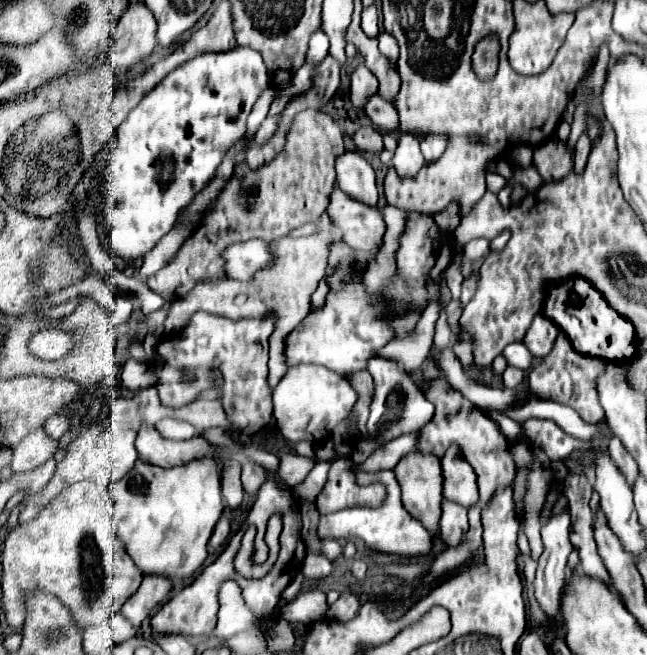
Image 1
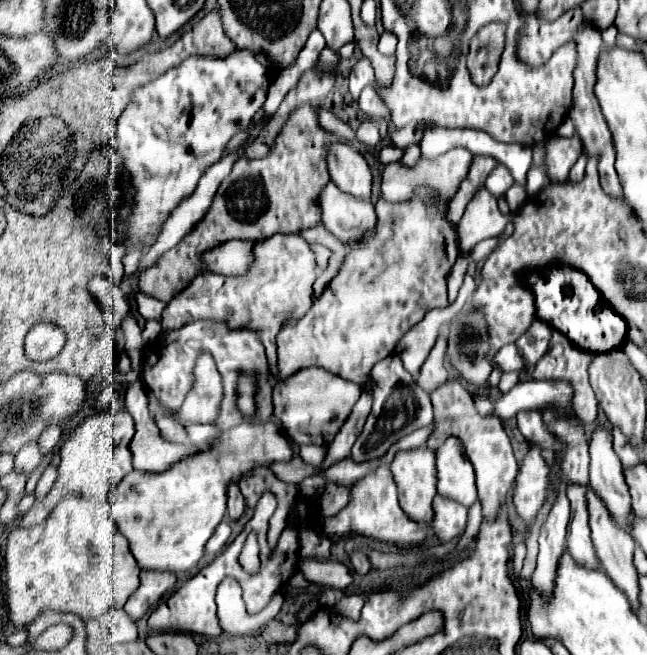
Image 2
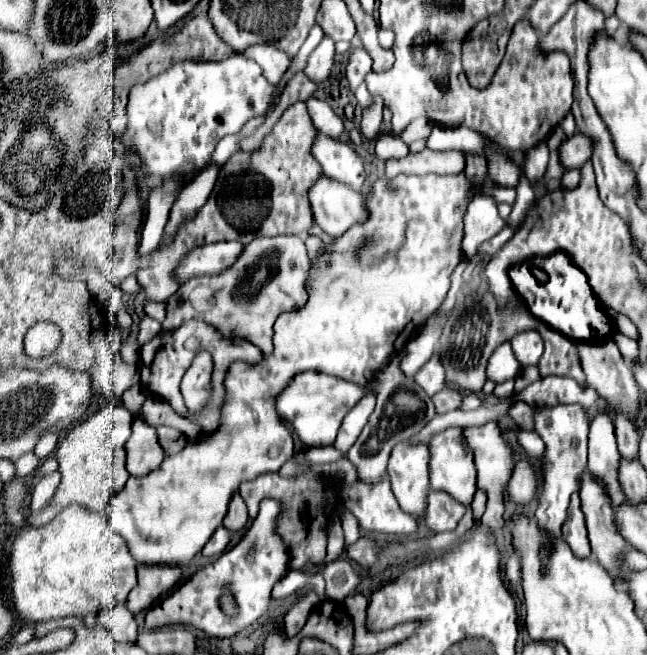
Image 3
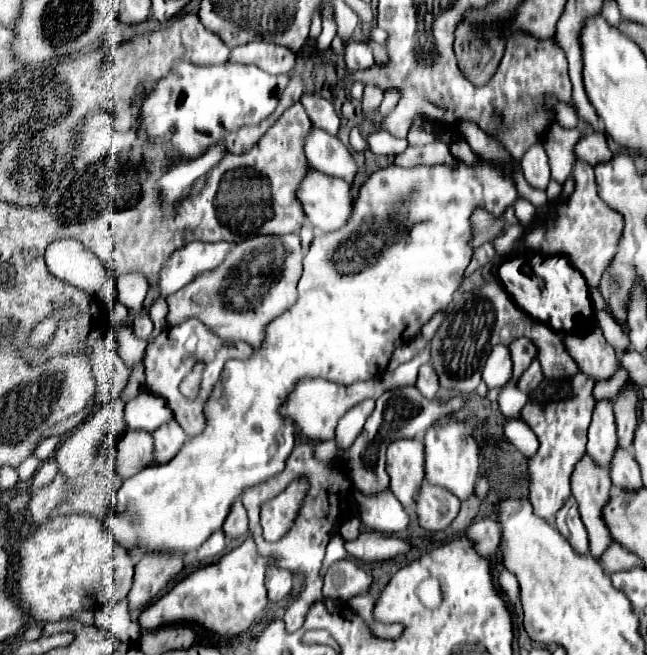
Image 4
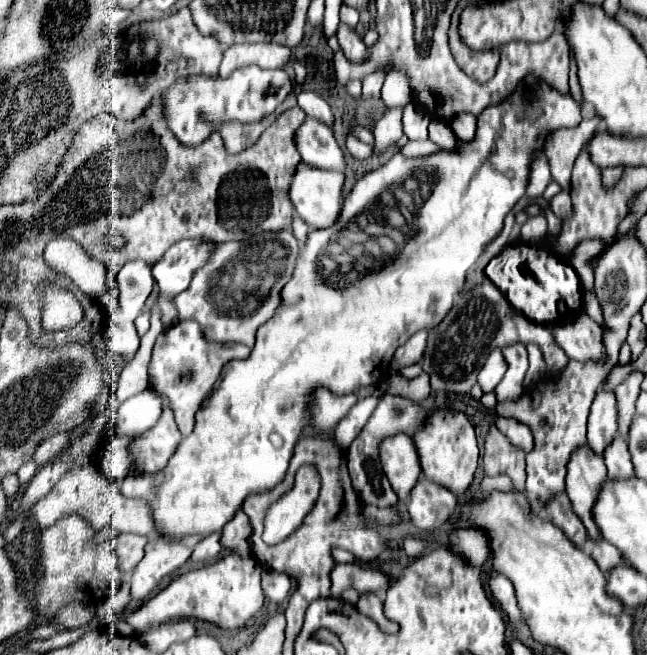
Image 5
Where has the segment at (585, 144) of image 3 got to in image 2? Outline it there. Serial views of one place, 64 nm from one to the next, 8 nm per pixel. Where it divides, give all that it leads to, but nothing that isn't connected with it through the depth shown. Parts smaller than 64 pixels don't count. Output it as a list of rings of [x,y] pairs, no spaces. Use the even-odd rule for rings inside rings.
[[[552,136],[544,142],[544,170],[550,182],[566,182],[570,168],[578,160],[582,150],[582,140],[578,136],[560,138]]]

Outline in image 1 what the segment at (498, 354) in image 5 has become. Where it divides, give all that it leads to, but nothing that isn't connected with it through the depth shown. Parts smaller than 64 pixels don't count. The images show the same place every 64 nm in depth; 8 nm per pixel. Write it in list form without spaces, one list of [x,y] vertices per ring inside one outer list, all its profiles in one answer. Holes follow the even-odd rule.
[[[518,340],[514,344],[508,344],[502,354],[506,356],[510,366],[516,366],[516,368],[522,368],[522,370],[528,370],[534,362],[534,356],[530,354],[530,350],[526,348],[526,344],[522,340]]]

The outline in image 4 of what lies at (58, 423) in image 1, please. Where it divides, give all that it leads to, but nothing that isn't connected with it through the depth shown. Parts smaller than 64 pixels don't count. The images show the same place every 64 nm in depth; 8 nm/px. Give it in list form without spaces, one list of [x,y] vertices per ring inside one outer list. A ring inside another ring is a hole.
[[[48,436],[48,438],[44,438],[44,440],[38,444],[34,456],[38,456],[38,460],[48,460],[48,458],[54,454],[54,450],[58,448],[58,442],[60,442],[58,436]]]

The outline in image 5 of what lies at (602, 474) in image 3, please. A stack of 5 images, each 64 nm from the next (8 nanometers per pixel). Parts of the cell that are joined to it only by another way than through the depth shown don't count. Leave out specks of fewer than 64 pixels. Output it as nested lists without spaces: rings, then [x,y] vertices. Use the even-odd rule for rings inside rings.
[[[598,388],[588,418],[588,446],[602,456],[606,446],[610,446],[610,442],[614,440],[616,432],[618,432],[616,396],[614,392],[604,392],[602,388]]]

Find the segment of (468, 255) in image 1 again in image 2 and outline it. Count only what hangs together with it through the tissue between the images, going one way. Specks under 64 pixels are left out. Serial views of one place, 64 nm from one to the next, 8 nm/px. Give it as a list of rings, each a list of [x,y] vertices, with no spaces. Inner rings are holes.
[[[490,238],[490,240],[482,240],[478,246],[474,246],[472,250],[470,250],[470,258],[474,260],[474,262],[480,262],[480,260],[486,260],[486,256],[494,250],[498,246],[498,240],[496,238]]]

